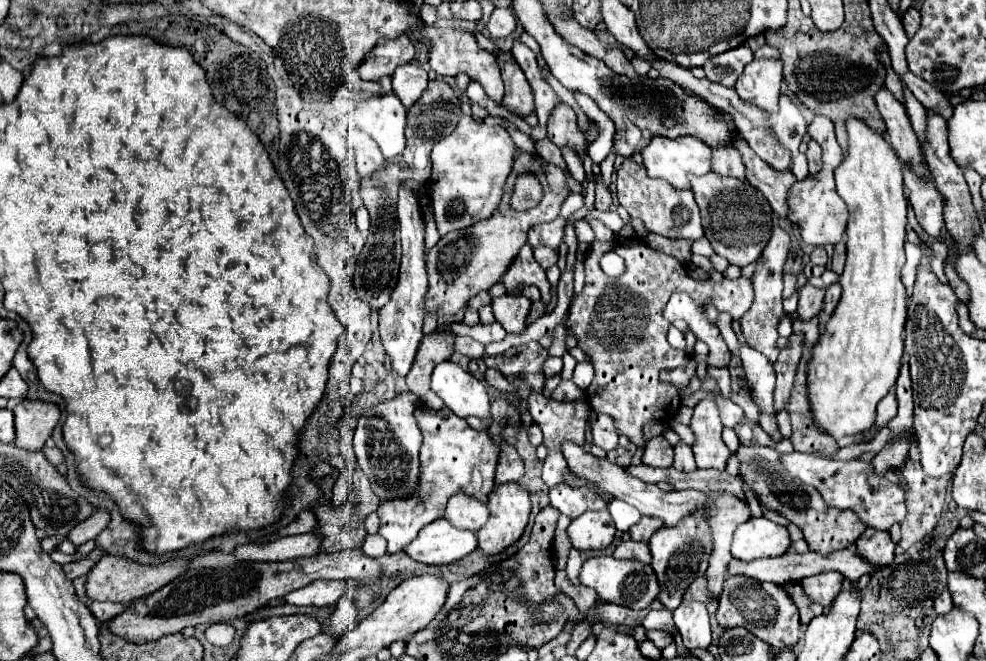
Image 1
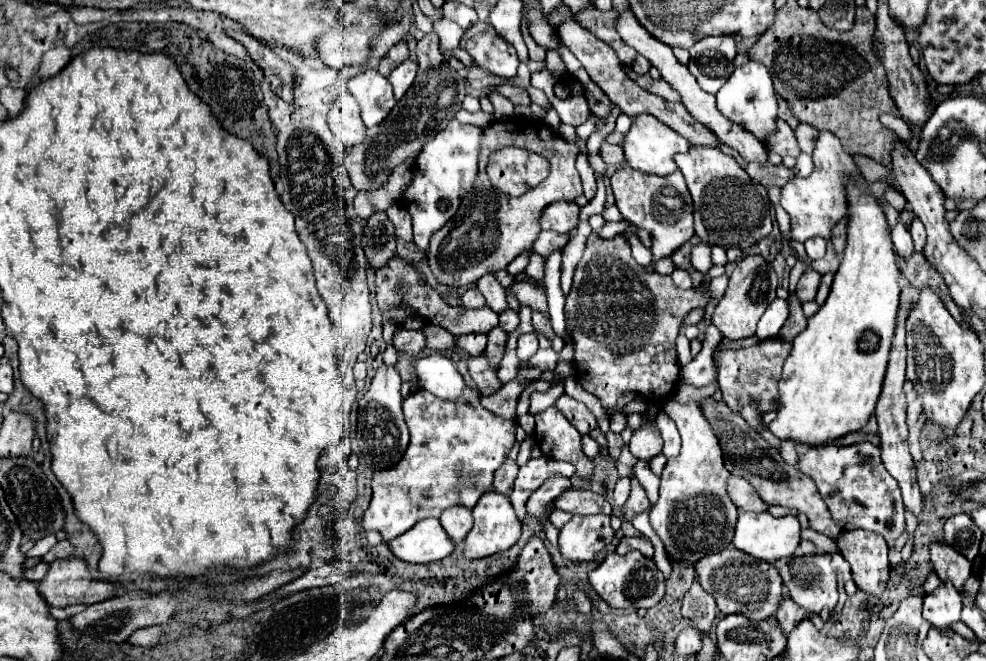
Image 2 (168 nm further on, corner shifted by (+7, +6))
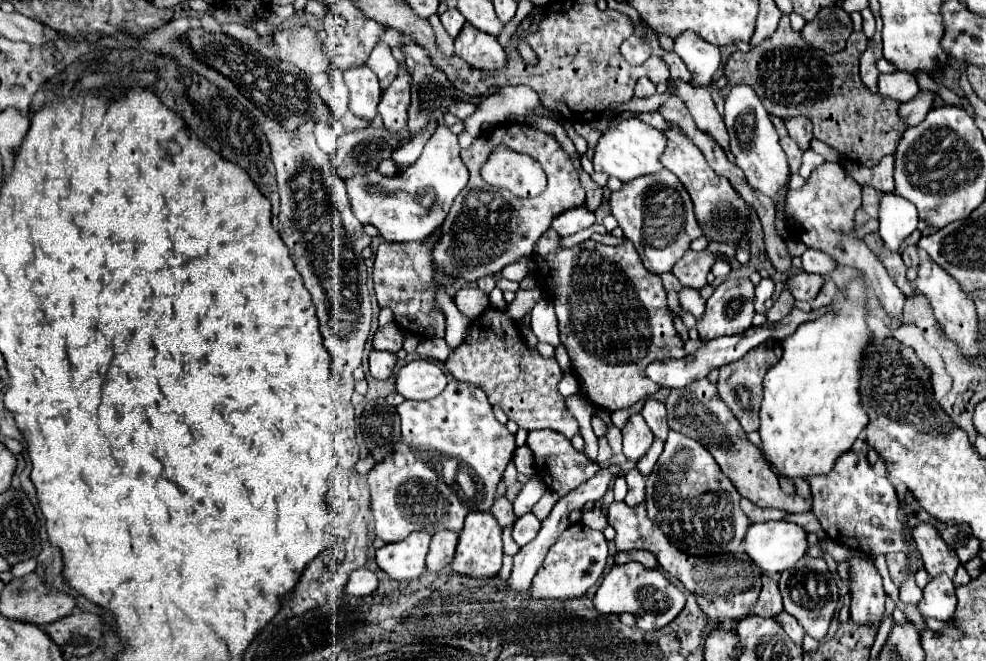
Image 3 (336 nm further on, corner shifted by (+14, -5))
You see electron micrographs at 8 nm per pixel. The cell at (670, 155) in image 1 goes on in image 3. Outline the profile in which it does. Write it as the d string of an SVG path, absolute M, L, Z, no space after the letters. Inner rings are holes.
M631 117L631 119L619 121L617 125L611 125L599 137L599 143L595 147L593 167L595 167L595 171L603 171L607 175L619 177L623 183L629 183L641 175L649 175L653 171L659 171L663 167L659 163L659 157L663 151L665 151L665 135L659 129Z

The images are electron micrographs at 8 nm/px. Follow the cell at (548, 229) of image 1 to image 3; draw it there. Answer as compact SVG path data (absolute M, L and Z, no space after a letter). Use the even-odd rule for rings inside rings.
M577 207L577 209L569 209L565 213L561 213L557 219L553 219L553 229L561 235L561 237L569 237L585 227L591 227L595 223L595 213L585 209L585 207Z

